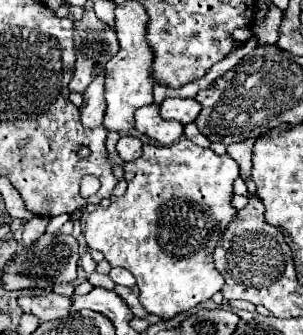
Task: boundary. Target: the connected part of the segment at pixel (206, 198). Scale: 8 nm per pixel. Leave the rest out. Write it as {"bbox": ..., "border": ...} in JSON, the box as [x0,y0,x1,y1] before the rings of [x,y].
{"bbox":[84,139,238,319],"border":[[[180,139],[172,145],[144,143],[142,157],[124,163],[122,167],[128,183],[126,193],[114,199],[108,207],[96,207],[88,213],[84,239],[90,249],[102,251],[112,267],[124,267],[136,277],[140,303],[148,313],[172,319],[174,315],[210,299],[224,285],[224,277],[214,267],[212,251],[226,225],[236,215],[230,199],[232,183],[238,177],[238,165],[228,155],[218,157],[212,149],[198,147],[188,139]]]}

